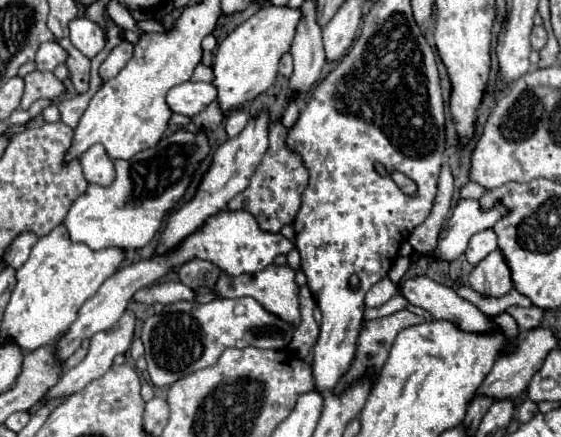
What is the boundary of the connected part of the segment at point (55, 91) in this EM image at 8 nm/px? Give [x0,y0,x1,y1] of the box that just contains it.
[21,71,65,111]

